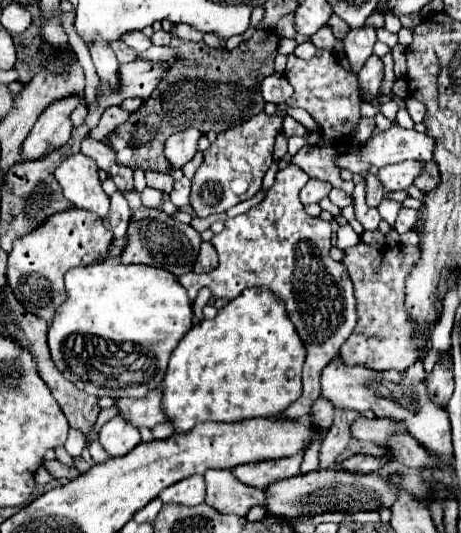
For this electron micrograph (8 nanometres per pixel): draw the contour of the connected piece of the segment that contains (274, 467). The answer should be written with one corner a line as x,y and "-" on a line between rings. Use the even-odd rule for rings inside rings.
303,452
291,458
283,460
265,460
265,462
253,462
253,464
243,464
233,468
231,472
235,478
247,486
253,488
267,488
275,480
285,480
293,478
299,474
299,464
303,460

